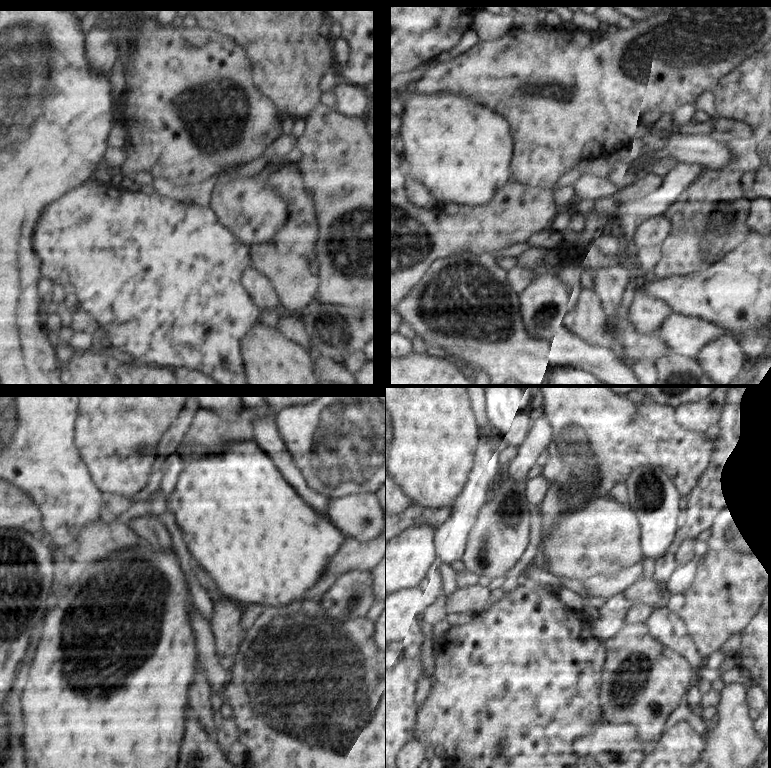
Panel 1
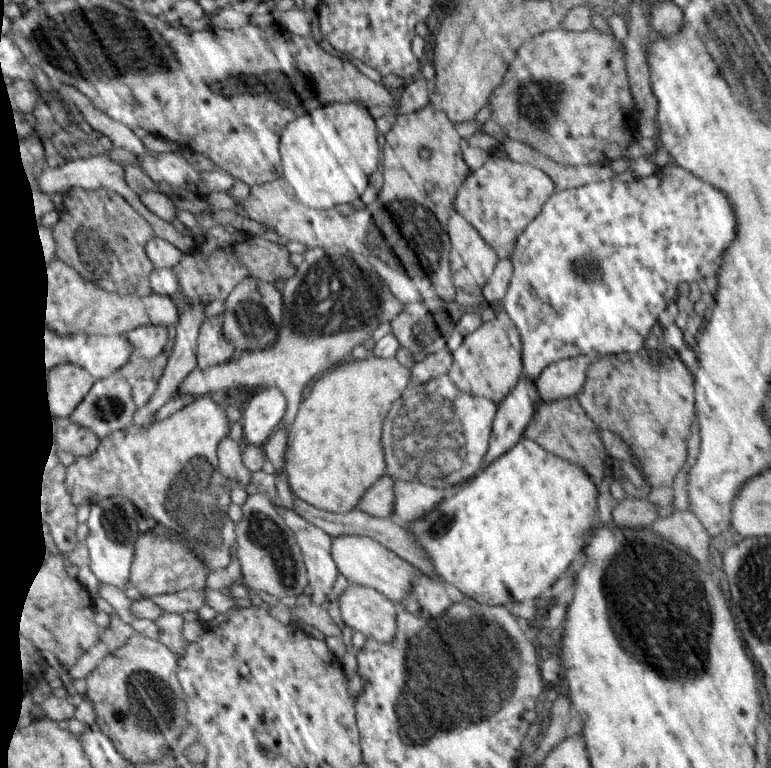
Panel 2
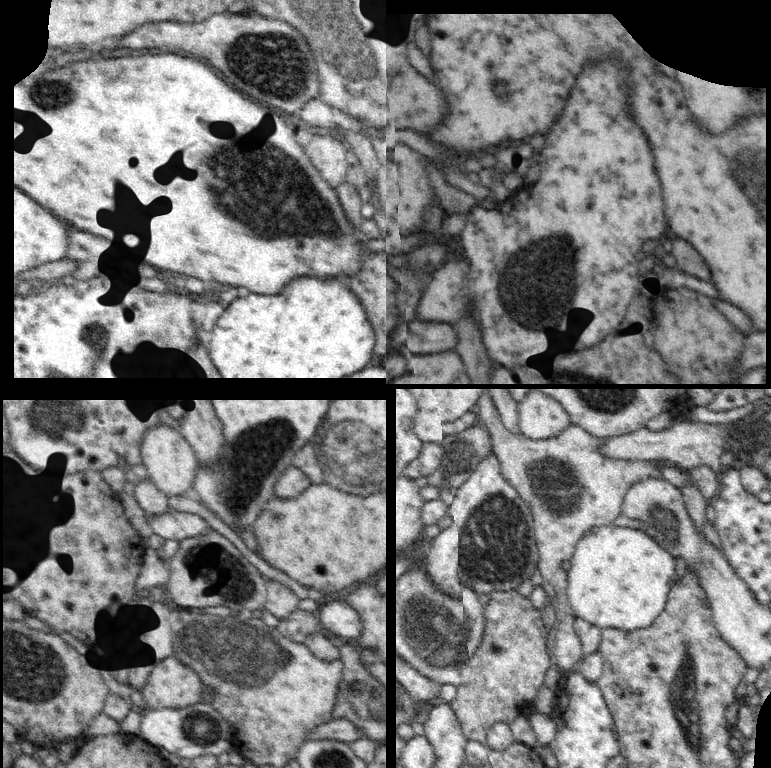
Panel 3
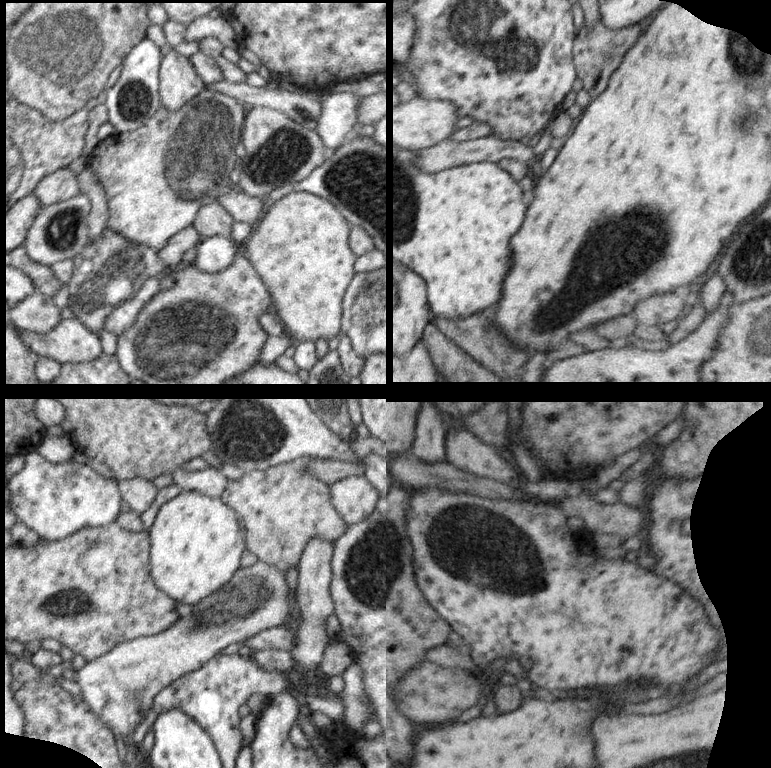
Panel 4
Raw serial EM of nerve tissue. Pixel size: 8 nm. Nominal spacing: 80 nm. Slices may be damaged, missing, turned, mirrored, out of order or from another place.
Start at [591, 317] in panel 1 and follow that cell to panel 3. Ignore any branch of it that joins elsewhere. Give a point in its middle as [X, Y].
[421, 689]

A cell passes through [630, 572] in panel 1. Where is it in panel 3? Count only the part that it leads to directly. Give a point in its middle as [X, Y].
[158, 642]

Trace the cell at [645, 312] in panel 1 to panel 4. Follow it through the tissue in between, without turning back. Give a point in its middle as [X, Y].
[37, 313]

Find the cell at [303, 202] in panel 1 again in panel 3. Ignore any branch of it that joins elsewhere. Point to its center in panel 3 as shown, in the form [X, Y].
[538, 418]

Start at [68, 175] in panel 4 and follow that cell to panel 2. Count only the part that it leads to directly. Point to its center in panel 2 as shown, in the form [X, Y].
[75, 440]

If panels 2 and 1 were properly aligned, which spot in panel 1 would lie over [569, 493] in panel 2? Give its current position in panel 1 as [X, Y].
[208, 497]

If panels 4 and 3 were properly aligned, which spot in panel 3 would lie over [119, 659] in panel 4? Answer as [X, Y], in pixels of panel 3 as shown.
[733, 644]

